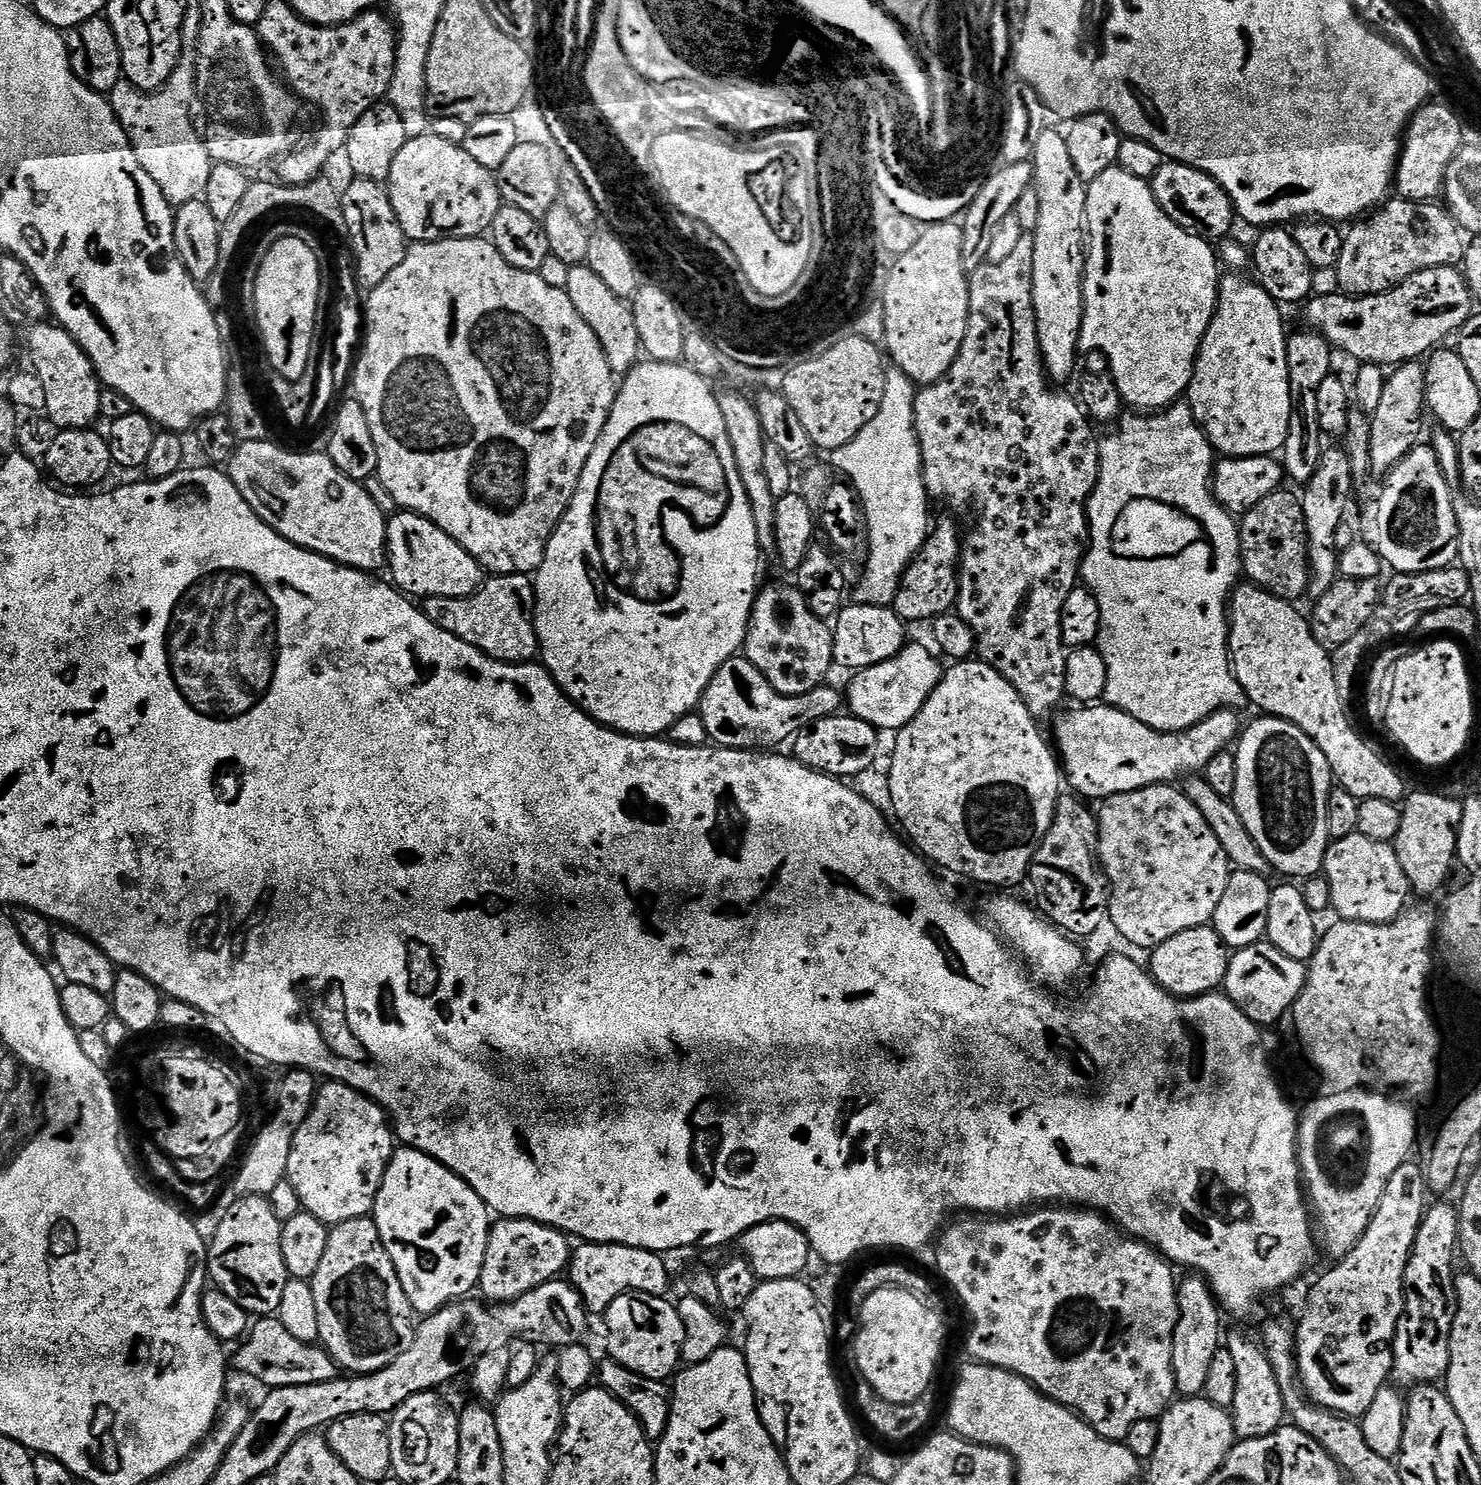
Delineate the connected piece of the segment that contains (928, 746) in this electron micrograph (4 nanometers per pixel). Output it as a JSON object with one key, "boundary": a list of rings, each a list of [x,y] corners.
{"boundary":[[[979,658],[951,667],[941,675],[934,694],[926,698],[926,706],[918,710],[914,722],[895,733],[888,796],[902,832],[904,827],[903,835],[925,860],[956,876],[1008,890],[1011,884],[1029,879],[1032,860],[1054,822],[1062,795],[1062,765],[1053,745],[1044,741],[1037,717],[1030,714],[1018,690],[998,670]]]}

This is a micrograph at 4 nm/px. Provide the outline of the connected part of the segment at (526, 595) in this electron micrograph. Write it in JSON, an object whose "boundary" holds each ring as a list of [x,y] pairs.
{"boundary":[[[493,575],[477,592],[462,598],[429,596],[423,601],[422,611],[434,626],[442,626],[442,630],[496,660],[523,664],[537,659],[540,639],[536,637],[536,585],[531,575]]]}

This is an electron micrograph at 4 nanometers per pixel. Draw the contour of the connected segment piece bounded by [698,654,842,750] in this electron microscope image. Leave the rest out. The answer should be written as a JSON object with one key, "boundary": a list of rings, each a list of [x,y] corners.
{"boundary":[[[737,654],[730,657],[717,670],[712,681],[706,686],[704,696],[698,705],[698,714],[702,718],[702,722],[706,722],[708,738],[713,745],[745,750],[772,750],[777,747],[775,744],[782,743],[787,736],[788,739],[795,737],[796,733],[802,731],[806,726],[827,716],[837,715],[841,711],[841,689],[839,692],[836,688],[828,687],[821,686],[810,690],[810,694],[801,696],[783,696],[778,694],[778,690],[774,690],[774,686],[770,686],[770,682],[766,682],[766,678],[762,678],[762,670],[758,670],[758,666],[754,666],[754,662],[750,662],[743,654]]]}

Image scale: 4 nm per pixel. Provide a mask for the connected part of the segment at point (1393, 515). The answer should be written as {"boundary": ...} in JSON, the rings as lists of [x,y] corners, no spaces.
{"boundary":[[[1417,446],[1387,473],[1380,505],[1376,508],[1374,547],[1393,573],[1438,570],[1457,563],[1460,531],[1454,514],[1453,485],[1446,482],[1436,452],[1430,446]]]}

